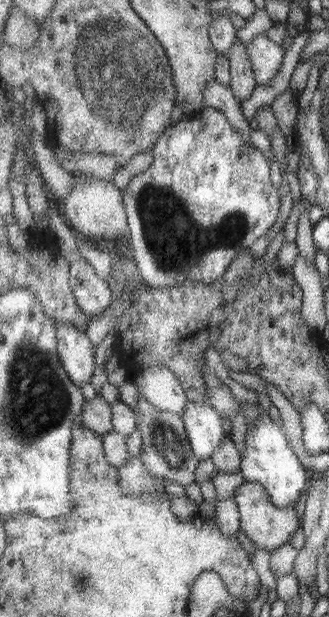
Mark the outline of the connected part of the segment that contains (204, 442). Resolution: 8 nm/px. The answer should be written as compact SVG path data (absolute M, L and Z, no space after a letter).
M206 391L203 402L187 403L183 420L186 426L188 440L194 452L202 459L209 459L221 442L230 436L227 426L231 418L219 415L213 409L211 393Z

